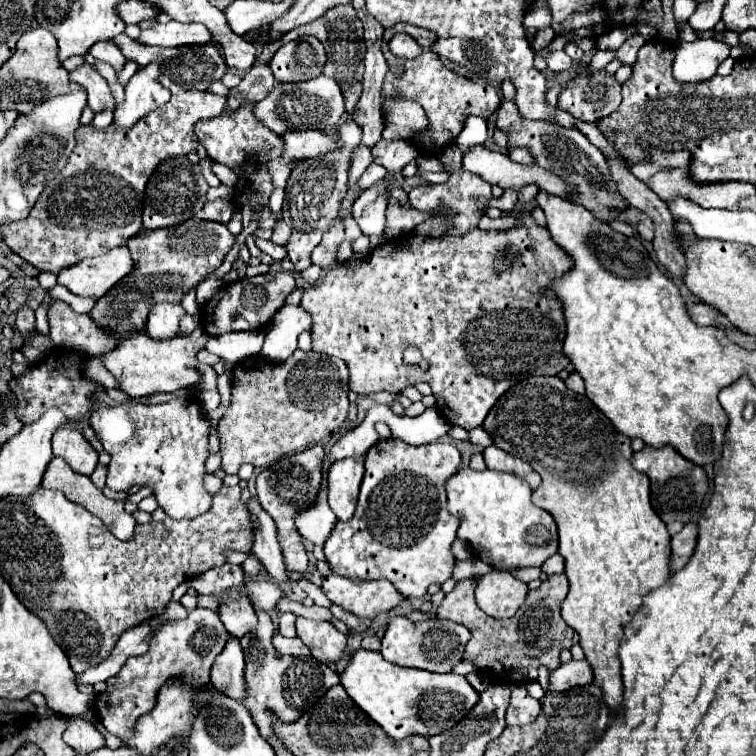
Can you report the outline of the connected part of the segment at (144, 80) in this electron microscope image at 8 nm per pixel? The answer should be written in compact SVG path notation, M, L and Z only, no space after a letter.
M143 66L125 86L125 102L115 108L115 124L121 128L133 126L139 118L165 104L169 96L165 96L157 78L161 76L161 66Z

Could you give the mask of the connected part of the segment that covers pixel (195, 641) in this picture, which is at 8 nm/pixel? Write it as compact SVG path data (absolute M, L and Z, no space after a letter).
M195 608L185 620L163 624L161 630L157 630L151 638L147 654L129 658L119 674L107 680L107 690L95 696L95 716L111 734L119 736L121 740L131 738L135 722L155 708L157 692L167 680L183 676L185 682L191 686L205 686L209 682L211 664L223 650L225 642L227 630L219 614L207 608Z

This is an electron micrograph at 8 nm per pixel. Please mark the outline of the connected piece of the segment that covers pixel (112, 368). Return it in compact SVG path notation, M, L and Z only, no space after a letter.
M201 328L189 336L177 336L163 342L151 340L141 332L139 336L131 336L121 342L115 350L103 354L101 362L121 382L121 390L125 390L131 398L151 396L155 392L175 392L179 388L191 388L199 384L201 376L197 372L197 352L205 348L207 340L209 336Z

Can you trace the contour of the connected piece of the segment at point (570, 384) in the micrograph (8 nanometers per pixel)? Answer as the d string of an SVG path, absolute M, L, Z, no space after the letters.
M573 372L567 380L565 380L565 386L569 388L569 390L573 390L573 392L577 392L577 394L585 394L585 385L583 378L577 374L577 372Z

